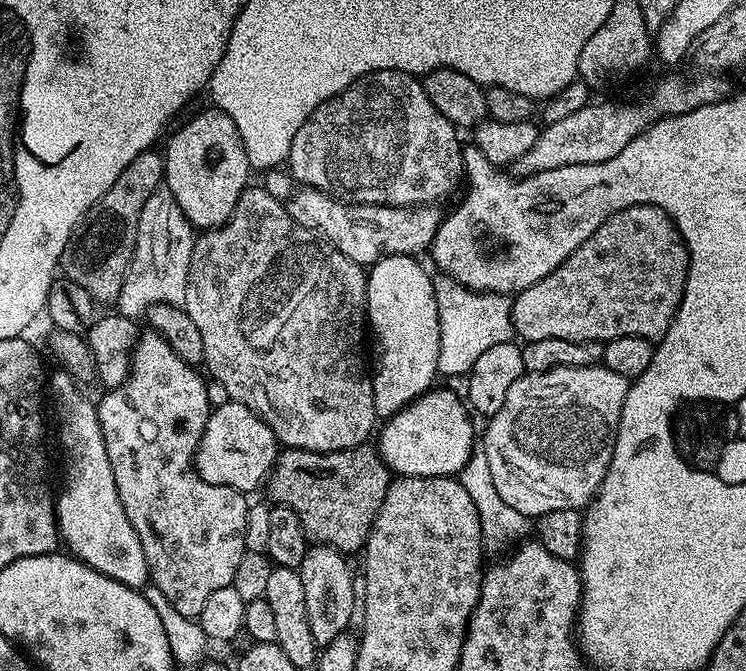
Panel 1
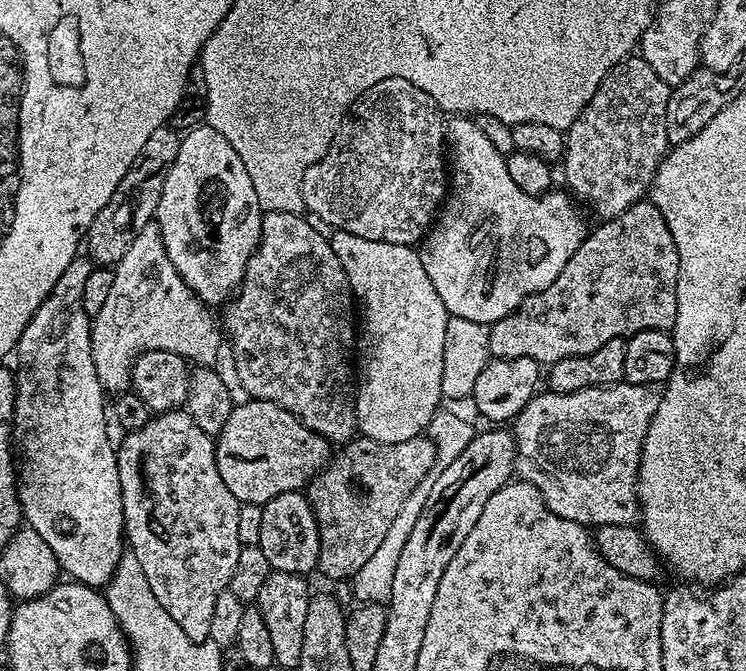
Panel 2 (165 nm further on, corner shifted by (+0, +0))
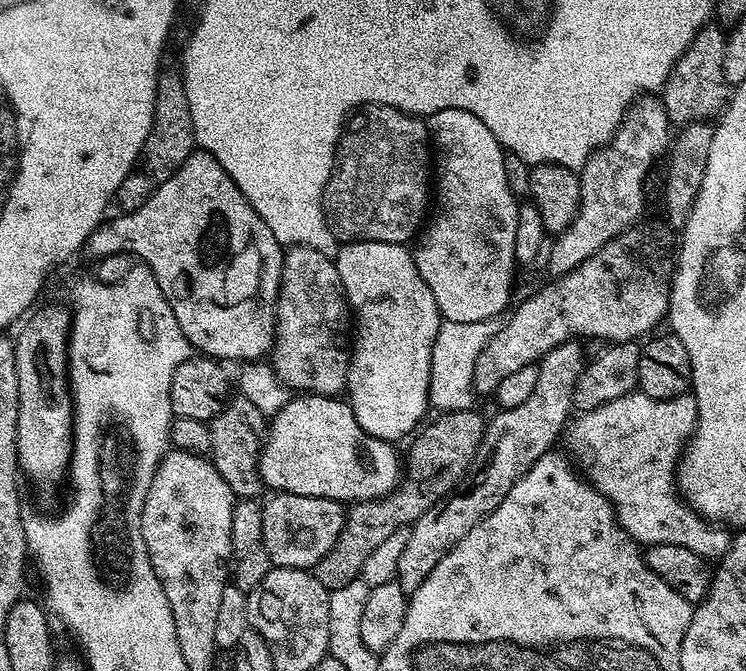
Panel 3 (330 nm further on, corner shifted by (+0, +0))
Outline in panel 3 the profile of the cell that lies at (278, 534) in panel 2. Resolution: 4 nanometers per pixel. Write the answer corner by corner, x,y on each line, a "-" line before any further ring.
276,492
262,504
262,546
277,568
315,569
316,563
338,542
346,508
339,500
310,498
306,494

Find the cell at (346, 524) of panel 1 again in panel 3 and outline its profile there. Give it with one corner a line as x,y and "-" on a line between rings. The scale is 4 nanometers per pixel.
467,408
457,412
441,412
435,418
437,420
429,419
419,429
415,437
417,440
409,446
408,456
406,452
406,471
396,489
380,500
361,500
347,509
344,529
342,534
338,534
338,542
326,554
326,558
316,563
314,569
318,582
322,582
322,586
329,592
361,579
366,558
390,534
415,524
418,518
422,518
422,514
426,514
426,510
430,510
430,506
437,504
464,479
484,437
485,417

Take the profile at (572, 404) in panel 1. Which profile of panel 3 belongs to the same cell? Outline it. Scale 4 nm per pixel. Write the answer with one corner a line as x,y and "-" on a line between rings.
637,390
622,398
614,398
614,402
606,402
606,406
573,415
562,433
562,444
565,444
563,447
570,453
575,467
583,473
588,483
594,485
610,501
612,511
616,513
616,521
630,533
637,544
686,546
686,550
694,550
694,554
703,560
716,562
728,552
729,529
699,516
676,487
676,465
695,428
696,399
691,394
659,400

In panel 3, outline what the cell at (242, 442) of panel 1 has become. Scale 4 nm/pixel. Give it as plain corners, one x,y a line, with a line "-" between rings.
296,394
282,410
271,417
264,447
260,449
260,479
265,489
306,494
310,498
330,498
341,502
380,500
383,496
390,495
402,479
402,456
392,448
395,447
389,441
366,434
366,430
358,426
358,418
354,418
351,404
343,399

